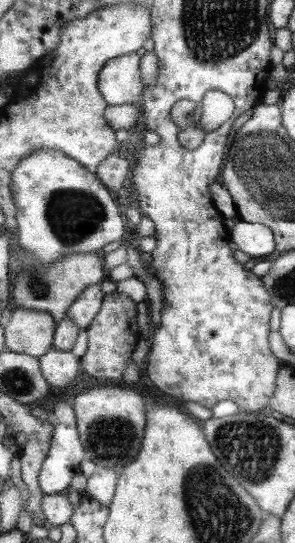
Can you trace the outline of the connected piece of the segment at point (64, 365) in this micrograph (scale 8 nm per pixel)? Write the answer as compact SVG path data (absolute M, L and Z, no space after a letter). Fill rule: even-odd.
M53 348L44 356L39 357L42 372L47 377L47 381L56 388L70 386L78 372L80 372L81 361L72 352L62 352Z

